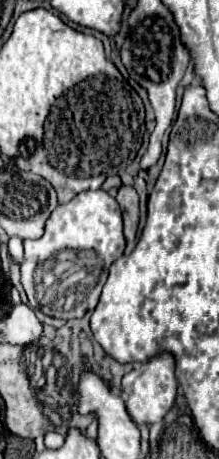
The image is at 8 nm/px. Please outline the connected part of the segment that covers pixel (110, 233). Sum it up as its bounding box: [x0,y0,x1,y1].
[21,189,125,309]

